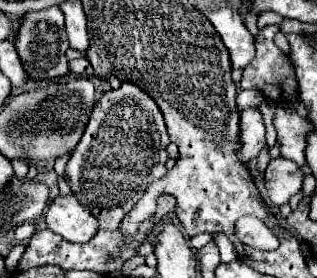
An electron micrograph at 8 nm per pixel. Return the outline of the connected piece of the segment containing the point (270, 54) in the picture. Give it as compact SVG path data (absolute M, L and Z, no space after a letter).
M267 25L265 29L259 31L257 39L255 39L255 47L257 47L257 55L255 59L243 69L243 79L241 79L241 89L257 89L261 91L267 99L283 99L283 101L291 101L293 97L297 97L297 81L291 69L291 63L287 59L287 55L275 45L273 37L279 31L277 25Z

